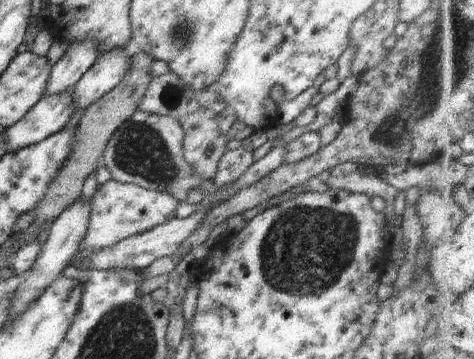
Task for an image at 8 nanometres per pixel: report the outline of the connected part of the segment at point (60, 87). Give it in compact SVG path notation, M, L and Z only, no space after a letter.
M92 39L69 44L64 56L50 71L45 95L72 92L76 83L94 65L98 57L98 47Z

